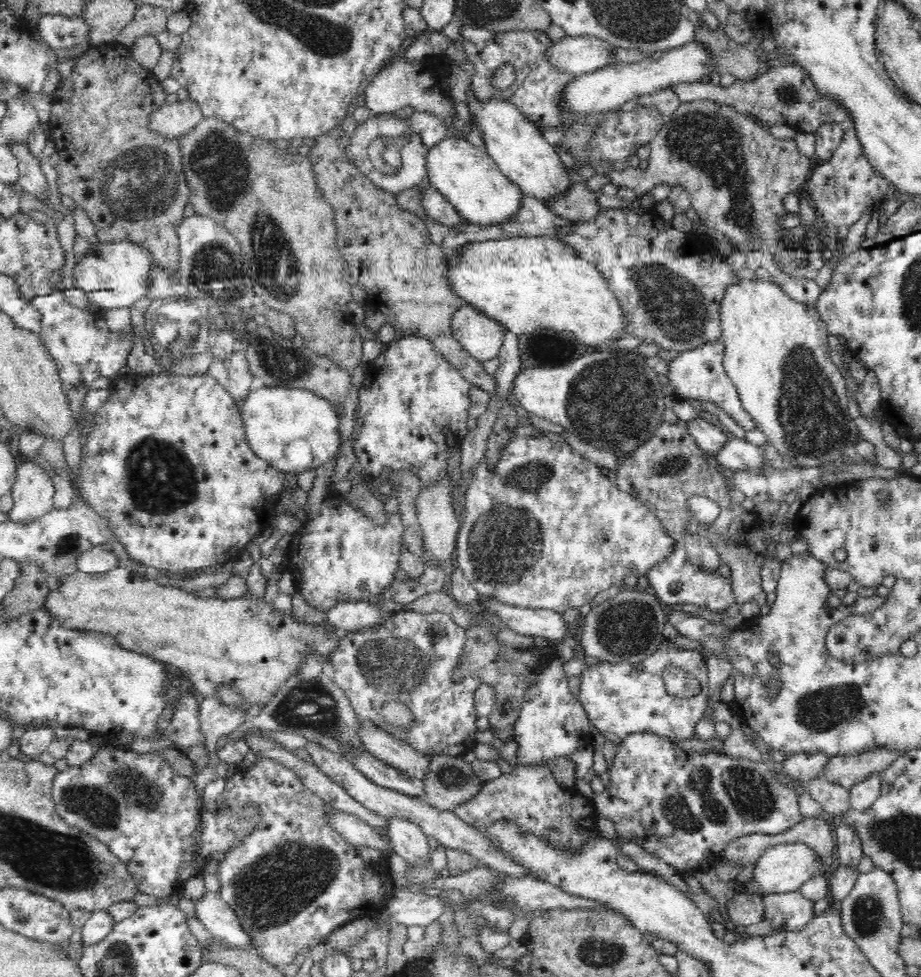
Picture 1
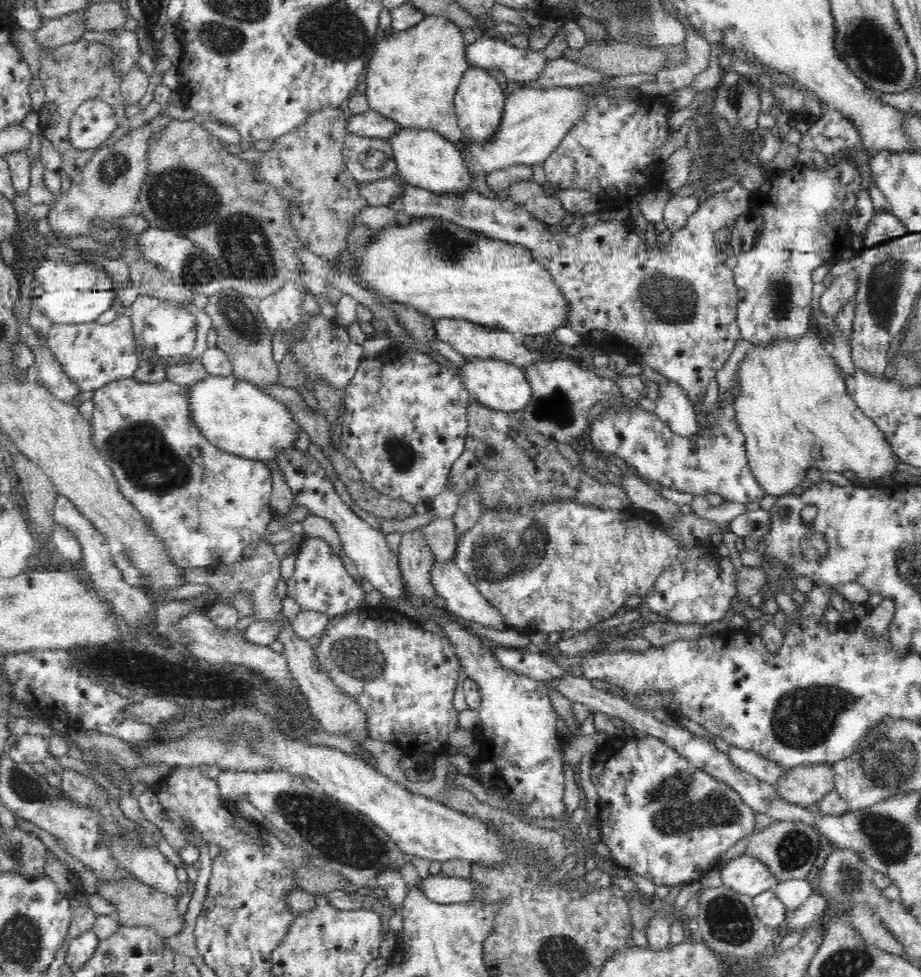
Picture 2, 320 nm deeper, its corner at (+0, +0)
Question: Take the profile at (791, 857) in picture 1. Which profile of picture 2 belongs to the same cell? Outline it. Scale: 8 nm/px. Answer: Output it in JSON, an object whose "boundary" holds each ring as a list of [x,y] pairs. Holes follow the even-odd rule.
{"boundary":[[[745,854],[725,864],[720,876],[724,886],[752,898],[776,889],[782,882],[764,862]]]}

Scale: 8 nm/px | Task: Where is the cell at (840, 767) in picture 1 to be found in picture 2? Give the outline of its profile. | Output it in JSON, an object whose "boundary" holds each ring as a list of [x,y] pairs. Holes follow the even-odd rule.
{"boundary":[[[808,763],[792,767],[774,783],[788,801],[804,807],[815,805],[835,789],[836,769],[833,764]]]}

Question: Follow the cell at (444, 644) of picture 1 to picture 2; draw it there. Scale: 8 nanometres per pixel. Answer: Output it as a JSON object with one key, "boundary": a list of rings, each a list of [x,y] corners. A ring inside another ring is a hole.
{"boundary":[[[379,604],[375,607],[366,608],[361,607],[354,611],[339,615],[338,617],[332,617],[332,621],[328,624],[326,631],[314,642],[314,652],[322,669],[332,677],[332,680],[336,682],[338,688],[344,690],[356,699],[358,699],[358,705],[364,708],[366,717],[368,717],[368,738],[374,740],[381,740],[382,742],[390,742],[393,745],[398,745],[406,757],[415,758],[421,760],[425,757],[436,757],[442,754],[445,747],[448,745],[448,736],[453,730],[458,730],[458,714],[459,711],[454,707],[452,700],[454,698],[454,691],[458,686],[458,680],[460,680],[460,661],[456,656],[454,650],[451,649],[450,641],[447,637],[438,632],[433,626],[425,627],[419,625],[416,621],[410,617],[401,613],[398,608],[388,608],[384,604]]]}

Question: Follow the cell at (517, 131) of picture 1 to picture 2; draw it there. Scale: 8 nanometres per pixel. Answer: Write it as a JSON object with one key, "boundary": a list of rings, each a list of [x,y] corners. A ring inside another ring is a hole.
{"boundary":[[[470,66],[464,73],[464,78],[458,86],[454,104],[458,115],[458,124],[463,132],[463,142],[486,143],[490,145],[496,138],[496,134],[504,120],[504,104],[506,94],[500,88],[500,83],[491,75],[488,69]]]}

